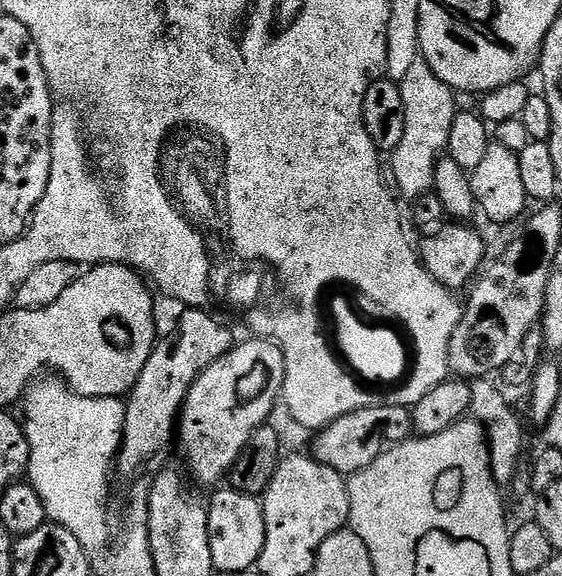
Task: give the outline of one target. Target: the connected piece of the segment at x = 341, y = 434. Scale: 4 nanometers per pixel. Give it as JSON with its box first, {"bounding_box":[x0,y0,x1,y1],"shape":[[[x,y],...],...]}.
{"bounding_box":[313,405,413,477],"shape":[[[397,405],[366,407],[333,421],[318,432],[314,436],[313,457],[319,463],[329,465],[329,469],[339,472],[340,475],[350,477],[373,465],[373,461],[377,461],[377,457],[381,457],[384,451],[407,442],[412,435],[413,424],[408,408]]]}

